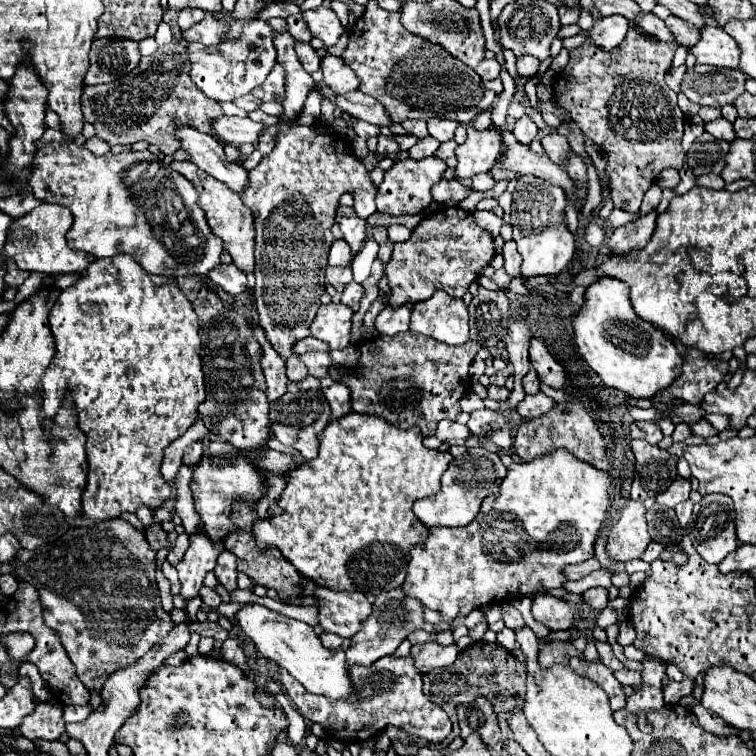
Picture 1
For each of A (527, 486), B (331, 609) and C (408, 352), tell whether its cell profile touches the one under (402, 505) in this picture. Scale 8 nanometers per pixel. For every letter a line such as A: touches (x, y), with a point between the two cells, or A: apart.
A: touches (410, 555)
B: touches (332, 588)
C: touches (389, 423)

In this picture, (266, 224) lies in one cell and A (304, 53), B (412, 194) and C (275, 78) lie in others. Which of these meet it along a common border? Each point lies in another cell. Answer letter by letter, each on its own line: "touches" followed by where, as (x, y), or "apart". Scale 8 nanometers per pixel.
A: touches (299, 59)
B: touches (374, 199)
C: touches (284, 79)

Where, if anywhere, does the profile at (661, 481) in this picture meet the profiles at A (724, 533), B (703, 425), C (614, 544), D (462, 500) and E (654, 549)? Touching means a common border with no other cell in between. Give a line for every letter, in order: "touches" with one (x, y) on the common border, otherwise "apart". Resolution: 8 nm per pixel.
A: apart
B: apart
C: touches (637, 500)
D: apart
E: apart

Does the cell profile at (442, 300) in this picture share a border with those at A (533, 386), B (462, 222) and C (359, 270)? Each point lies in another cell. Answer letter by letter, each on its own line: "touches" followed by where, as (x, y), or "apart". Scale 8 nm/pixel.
A: apart
B: touches (437, 291)
C: apart

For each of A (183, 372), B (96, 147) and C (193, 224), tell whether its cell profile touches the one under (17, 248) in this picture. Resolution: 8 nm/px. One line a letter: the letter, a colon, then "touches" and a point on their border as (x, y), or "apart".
A: touches (88, 267)
B: apart
C: touches (70, 228)

